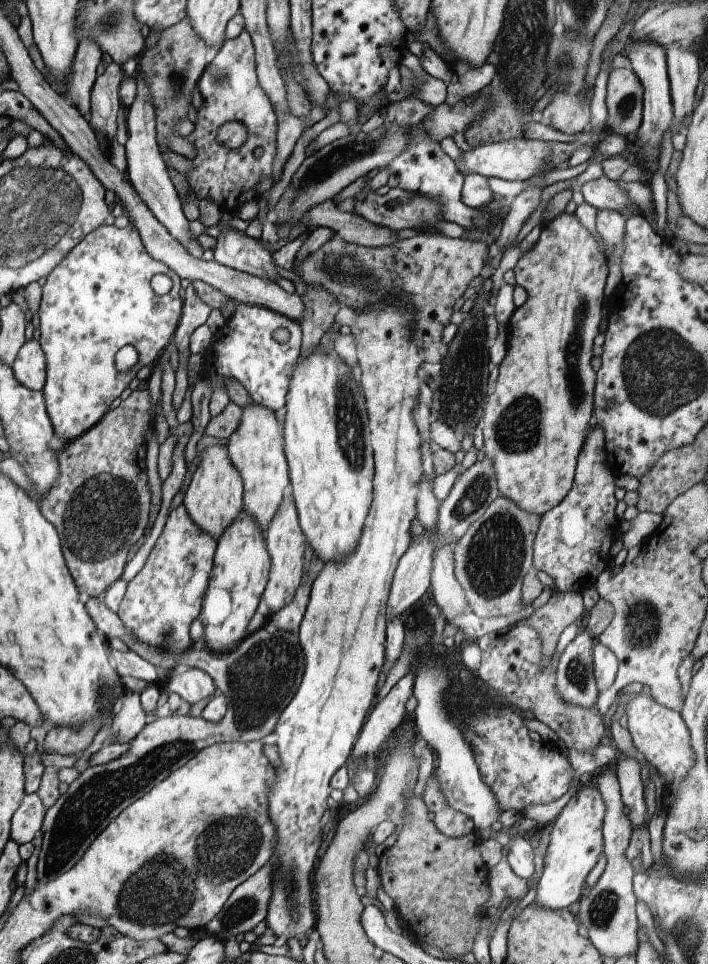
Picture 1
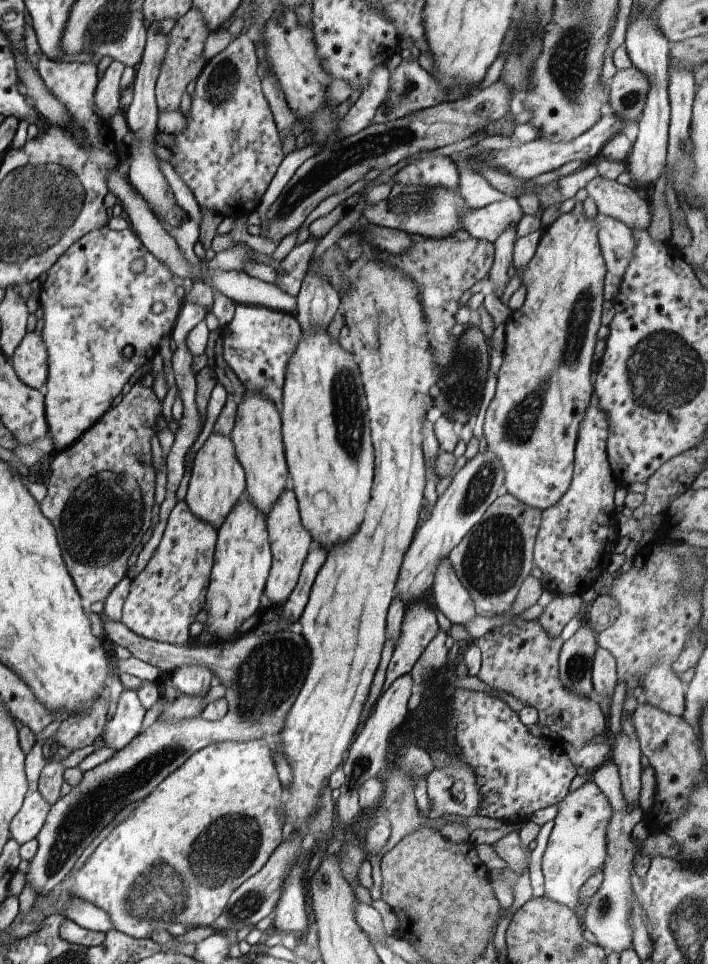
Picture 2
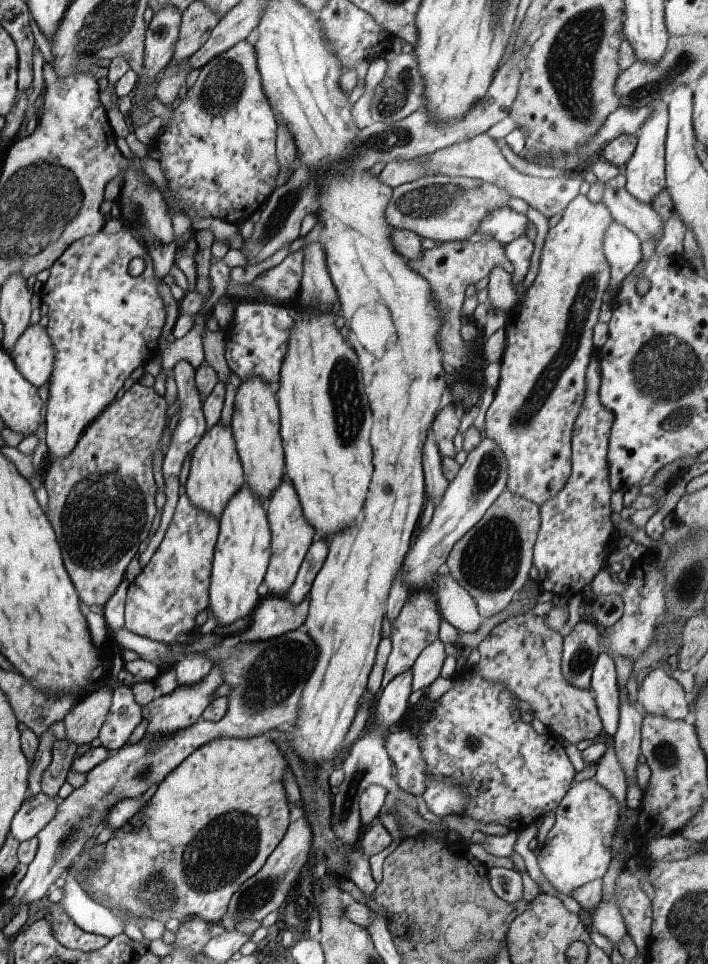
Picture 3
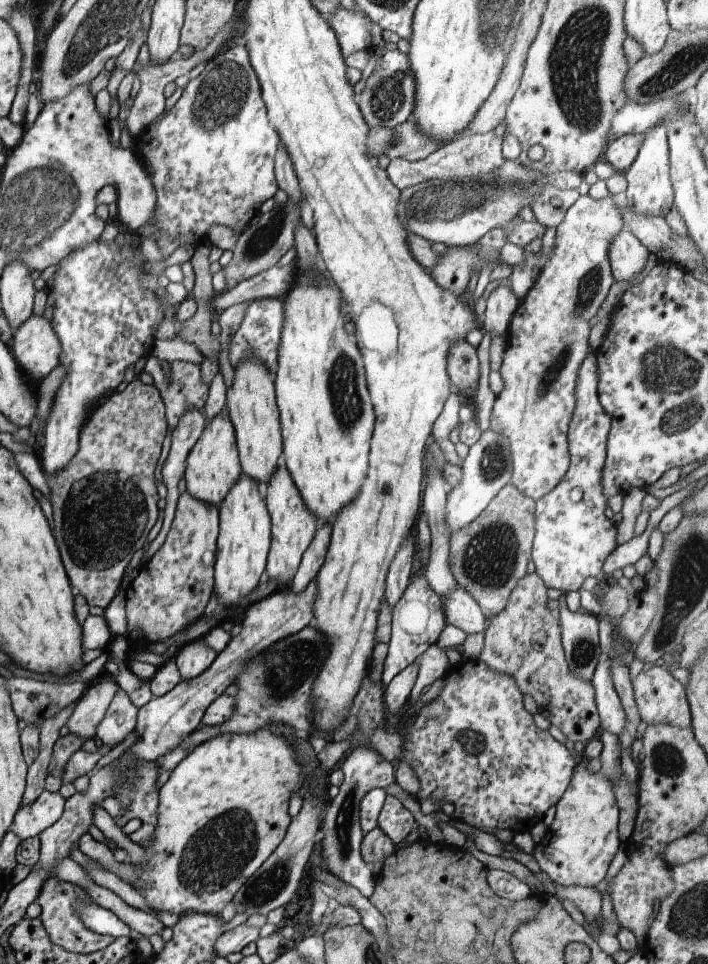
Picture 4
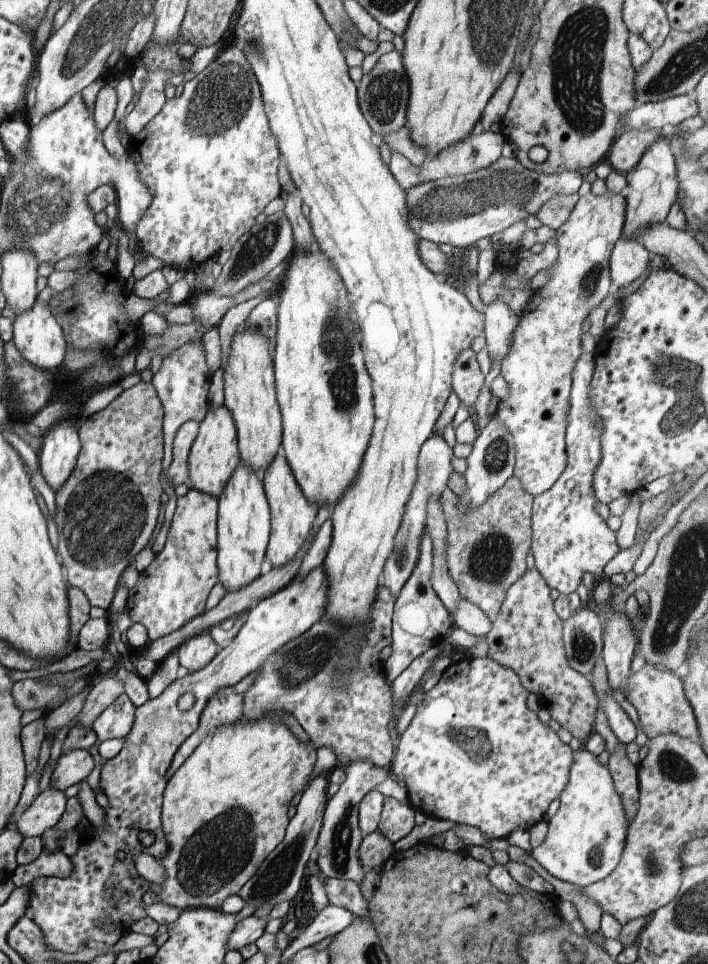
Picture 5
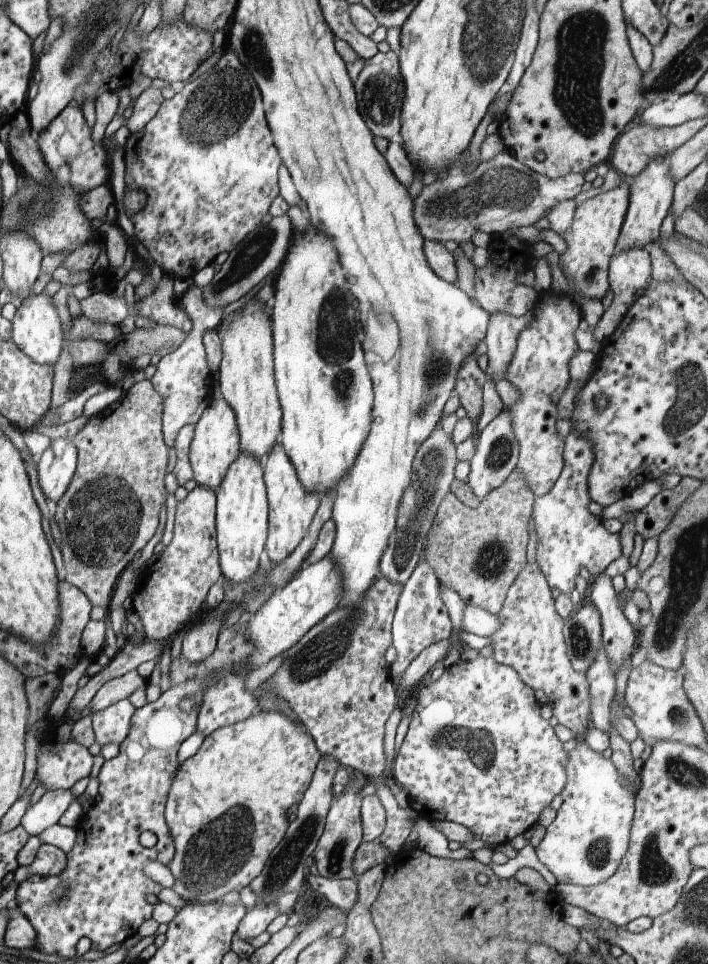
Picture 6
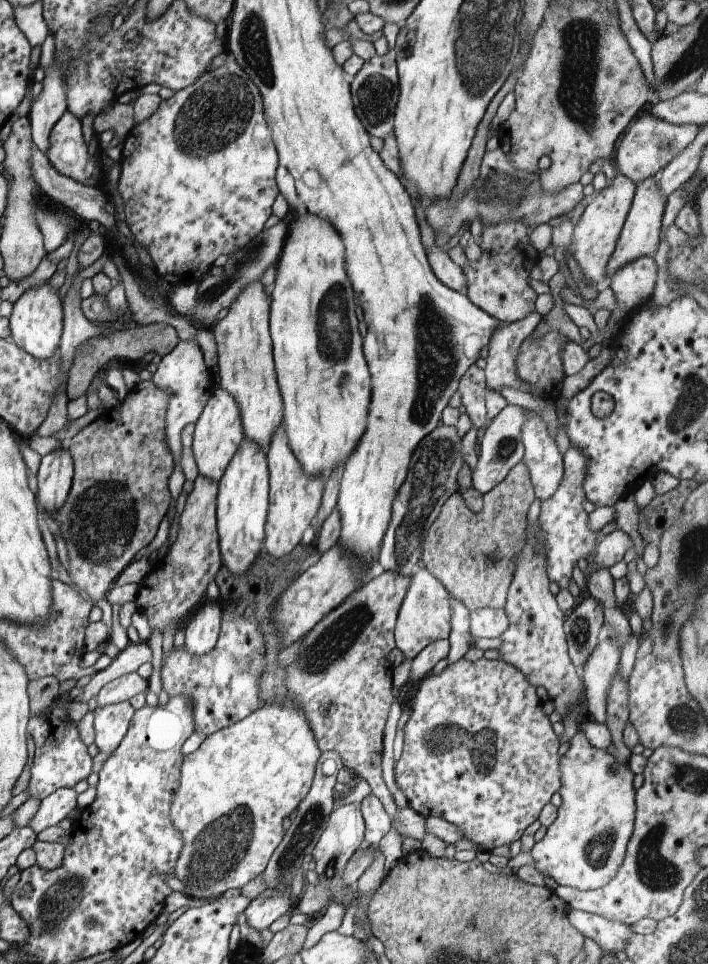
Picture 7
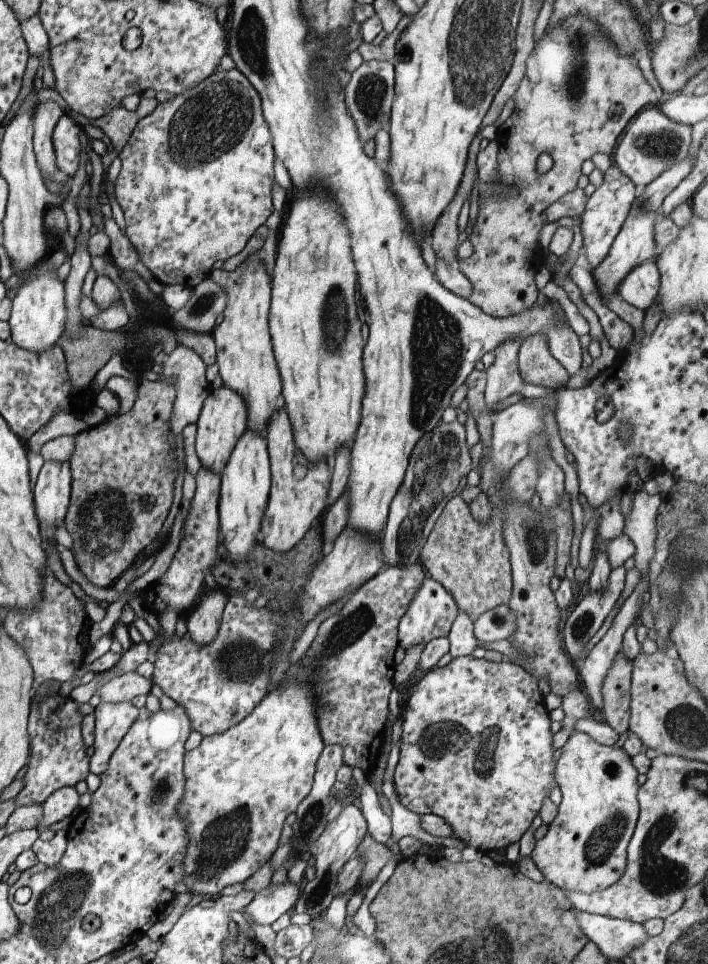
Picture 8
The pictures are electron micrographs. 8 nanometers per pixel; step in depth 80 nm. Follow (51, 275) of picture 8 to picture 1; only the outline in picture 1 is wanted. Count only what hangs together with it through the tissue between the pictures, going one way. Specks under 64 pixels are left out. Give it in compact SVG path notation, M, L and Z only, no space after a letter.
M39 340L25 341L15 356L13 375L16 380L30 391L41 391L46 380L46 359Z

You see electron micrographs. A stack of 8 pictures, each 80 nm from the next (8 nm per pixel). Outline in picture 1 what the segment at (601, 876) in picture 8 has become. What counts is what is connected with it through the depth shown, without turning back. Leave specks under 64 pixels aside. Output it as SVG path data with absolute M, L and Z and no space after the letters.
M585 784L568 800L553 821L550 842L544 857L544 871L534 903L549 909L563 909L576 902L585 890L585 880L603 853L603 820L606 807L595 785Z

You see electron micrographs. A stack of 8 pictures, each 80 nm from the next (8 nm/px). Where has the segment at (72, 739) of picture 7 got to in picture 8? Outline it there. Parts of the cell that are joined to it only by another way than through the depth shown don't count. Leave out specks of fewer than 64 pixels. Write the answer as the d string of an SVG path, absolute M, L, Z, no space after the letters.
M59 693L46 698L36 698L38 704L31 706L27 732L31 743L30 758L25 768L24 788L15 797L18 807L43 804L56 790L75 787L86 780L90 773L87 747L81 734L82 720L79 704Z

